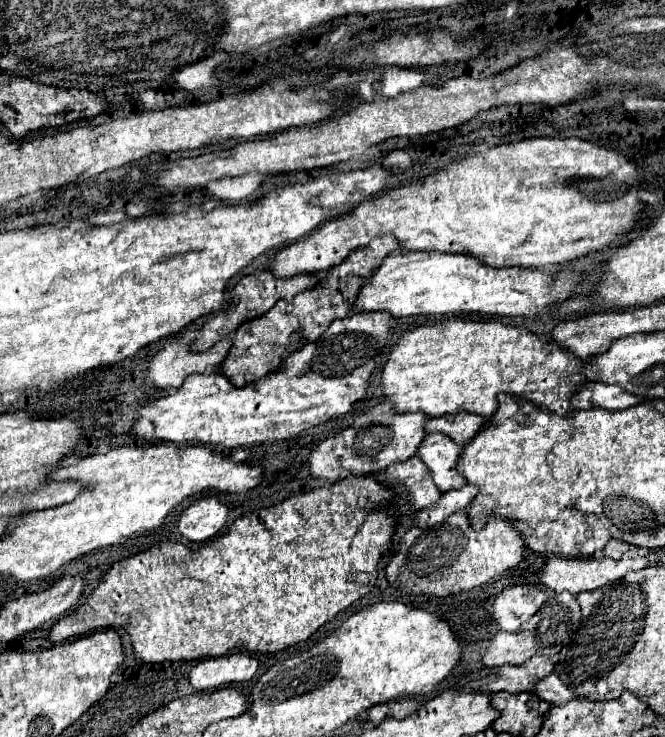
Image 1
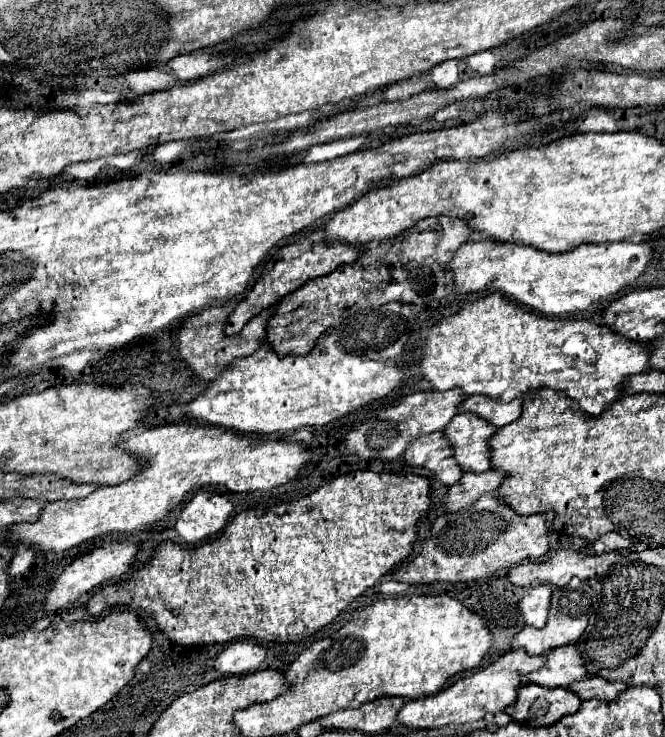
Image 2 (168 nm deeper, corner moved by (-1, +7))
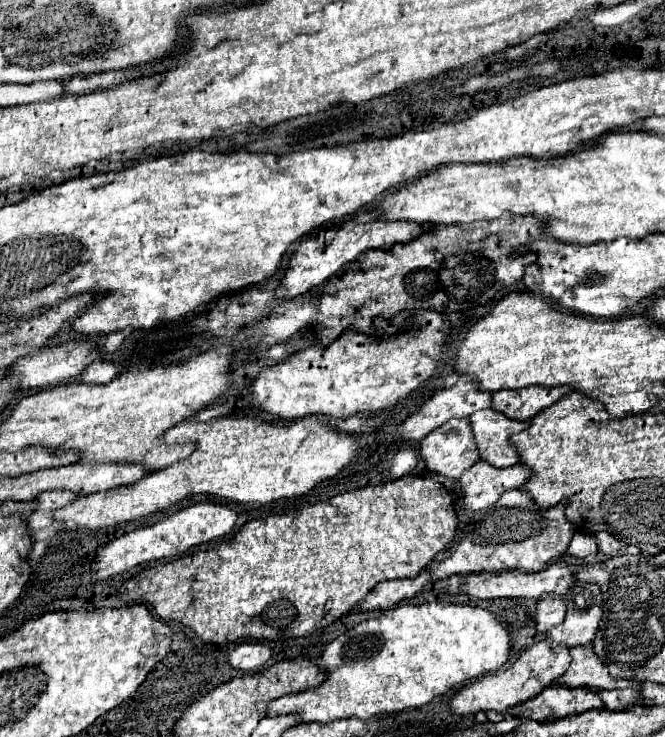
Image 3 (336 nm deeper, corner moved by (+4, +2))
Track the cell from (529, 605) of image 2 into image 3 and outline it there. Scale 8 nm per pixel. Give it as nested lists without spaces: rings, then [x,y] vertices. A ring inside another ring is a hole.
[[[544,596],[536,608],[536,630],[544,634],[552,626],[558,626],[564,620],[564,616],[566,616],[566,598]]]

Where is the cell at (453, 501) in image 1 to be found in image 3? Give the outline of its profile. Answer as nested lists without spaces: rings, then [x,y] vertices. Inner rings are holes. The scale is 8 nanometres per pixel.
[[[476,462],[460,478],[464,498],[464,510],[482,510],[498,502],[498,498],[514,488],[522,488],[528,482],[532,470],[528,466],[516,464],[510,468],[494,468],[488,462]]]

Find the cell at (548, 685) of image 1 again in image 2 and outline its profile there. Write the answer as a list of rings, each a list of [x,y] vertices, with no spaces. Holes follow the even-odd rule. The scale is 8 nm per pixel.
[[[587,677],[583,681],[575,681],[575,685],[567,685],[567,691],[577,693],[583,701],[585,699],[615,699],[621,689],[625,691],[627,685],[623,683],[609,683],[601,677]]]

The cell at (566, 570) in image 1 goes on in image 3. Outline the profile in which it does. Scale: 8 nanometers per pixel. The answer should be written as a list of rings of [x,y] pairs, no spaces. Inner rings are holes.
[[[550,564],[548,568],[540,572],[518,572],[518,570],[506,570],[506,572],[480,572],[466,576],[458,588],[460,594],[480,598],[480,600],[494,600],[494,598],[542,598],[542,596],[562,596],[568,592],[568,588],[574,582],[574,574],[568,564]]]

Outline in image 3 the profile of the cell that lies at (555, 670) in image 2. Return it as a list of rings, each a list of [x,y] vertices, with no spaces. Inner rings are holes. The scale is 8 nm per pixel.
[[[574,646],[570,654],[572,654],[572,664],[568,672],[560,678],[562,686],[568,688],[588,686],[594,690],[616,690],[616,688],[640,690],[638,680],[612,678],[606,668],[606,662],[602,662],[602,658],[594,654],[592,646]]]

